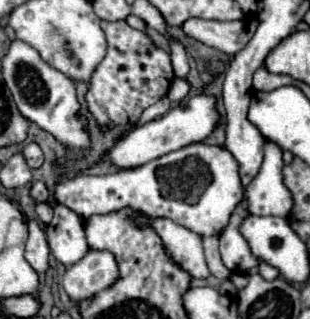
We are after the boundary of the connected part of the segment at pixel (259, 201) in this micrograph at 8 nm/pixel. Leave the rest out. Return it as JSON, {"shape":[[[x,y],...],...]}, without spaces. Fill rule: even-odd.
{"shape":[[[266,141],[264,143],[264,163],[260,173],[246,187],[248,209],[252,215],[278,215],[288,217],[294,199],[282,179],[282,149]]]}

